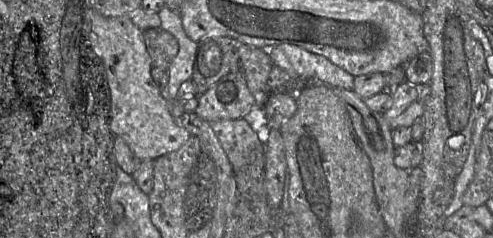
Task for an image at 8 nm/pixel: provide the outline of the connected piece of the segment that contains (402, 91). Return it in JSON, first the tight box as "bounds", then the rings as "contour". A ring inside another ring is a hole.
{"bounds":[383,81,430,129],"contour":[[[404,81],[392,91],[392,101],[383,117],[391,129],[412,127],[423,116],[430,83],[412,84]]]}

